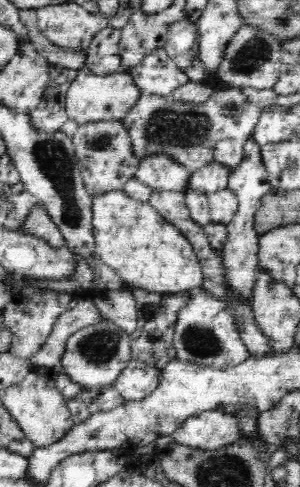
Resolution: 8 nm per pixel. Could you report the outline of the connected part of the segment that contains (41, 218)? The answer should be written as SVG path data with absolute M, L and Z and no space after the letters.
M42 205L36 206L25 221L26 233L39 236L54 248L67 248L68 239Z

